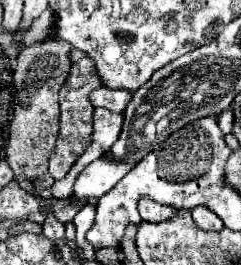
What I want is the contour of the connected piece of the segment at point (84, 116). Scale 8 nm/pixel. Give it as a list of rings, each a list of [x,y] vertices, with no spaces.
[[[81,58],[77,64],[71,66],[69,78],[65,80],[63,88],[59,90],[59,104],[61,104],[61,122],[59,122],[59,136],[57,136],[57,146],[49,158],[49,174],[55,180],[61,180],[71,164],[79,158],[79,152],[87,148],[91,142],[91,116],[93,116],[93,106],[89,102],[89,94],[99,88],[99,76],[95,72],[95,64],[91,60]]]

